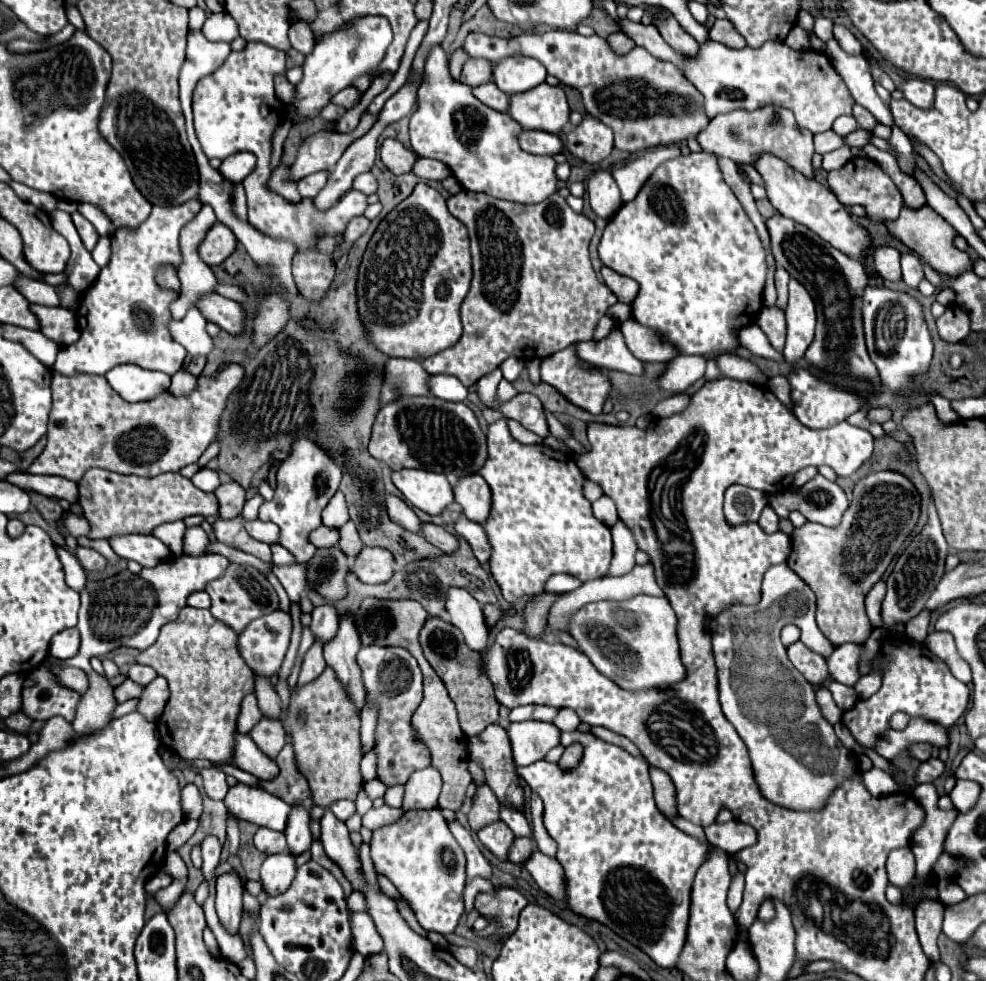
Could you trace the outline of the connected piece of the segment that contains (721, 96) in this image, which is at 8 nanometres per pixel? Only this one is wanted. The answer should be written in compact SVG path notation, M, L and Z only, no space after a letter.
M627 18L621 24L621 30L631 36L637 46L643 46L659 60L669 60L685 74L685 78L705 96L709 118L719 112L757 110L761 106L773 104L793 110L797 124L817 134L829 130L835 118L851 114L851 104L855 104L853 96L843 84L843 78L839 78L839 72L823 52L793 50L781 40L769 40L761 48L747 46L743 50L733 50L725 44L707 40L699 46L699 52L695 56L683 56L675 52L675 48L671 48L663 40L663 36L659 36L659 30L655 26L635 24Z

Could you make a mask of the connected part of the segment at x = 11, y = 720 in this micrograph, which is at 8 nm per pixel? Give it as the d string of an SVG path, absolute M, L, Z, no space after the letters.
M15 712L13 716L9 716L9 718L5 720L5 724L7 724L11 730L19 732L19 734L29 734L29 728L31 728L33 720L31 720L27 714L23 714L23 712Z

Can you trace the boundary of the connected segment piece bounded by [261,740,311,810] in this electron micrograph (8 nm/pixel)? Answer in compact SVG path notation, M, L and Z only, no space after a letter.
M287 740L283 752L279 752L275 762L281 768L281 774L275 780L261 782L261 788L279 796L287 804L303 804L309 810L309 784L307 778L295 768L295 752L291 748L291 740Z

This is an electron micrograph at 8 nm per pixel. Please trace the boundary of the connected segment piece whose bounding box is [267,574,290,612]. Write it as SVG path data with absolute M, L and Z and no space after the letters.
M269 574L267 579L279 597L279 608L285 612L290 612L290 599L277 577L274 574Z

